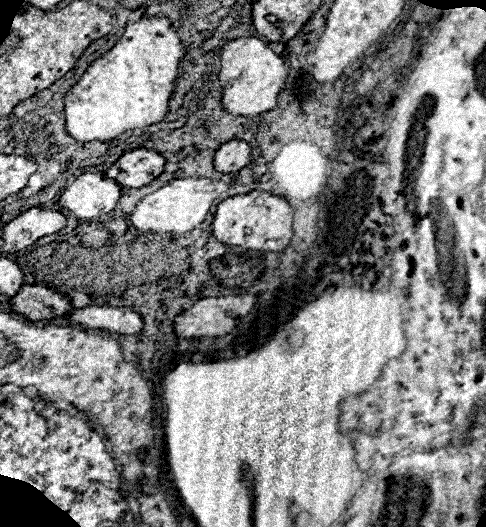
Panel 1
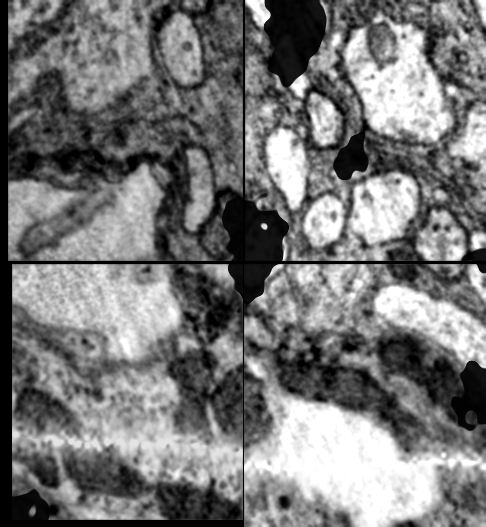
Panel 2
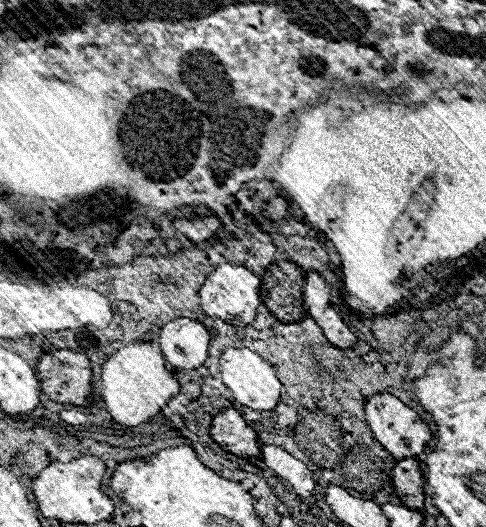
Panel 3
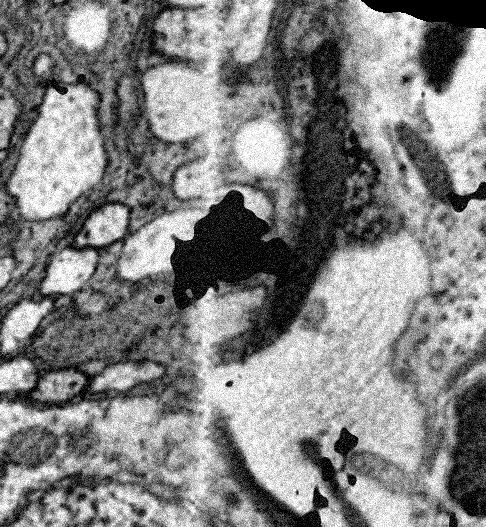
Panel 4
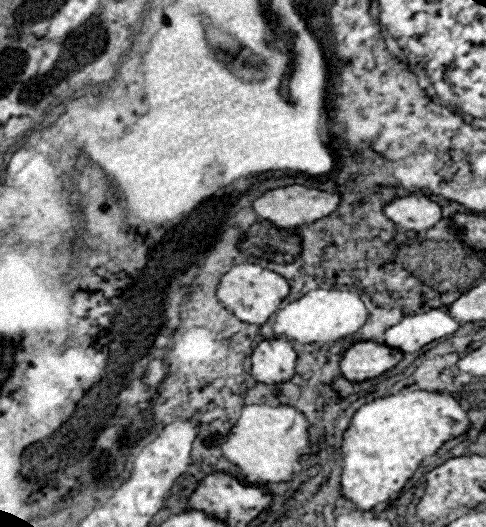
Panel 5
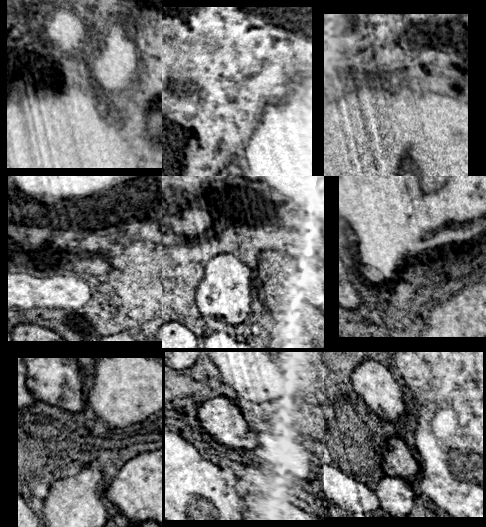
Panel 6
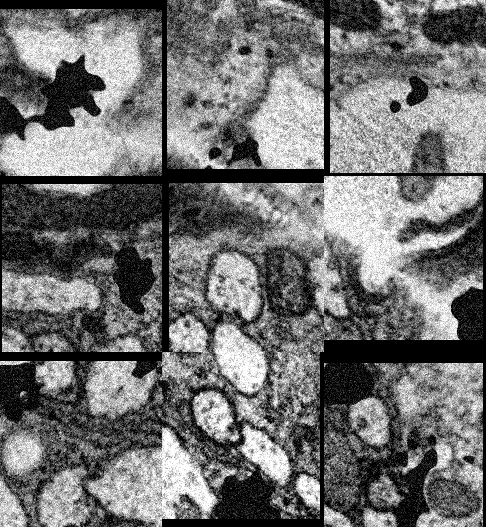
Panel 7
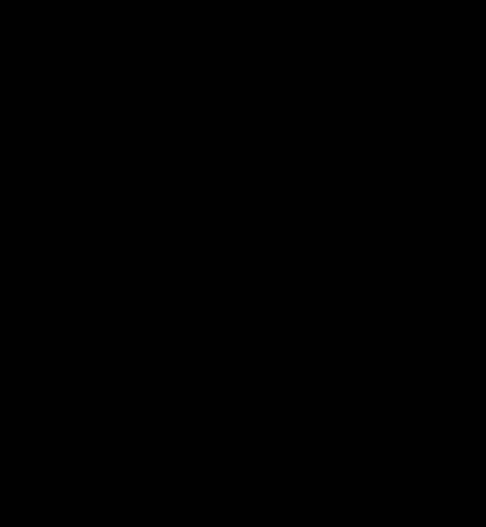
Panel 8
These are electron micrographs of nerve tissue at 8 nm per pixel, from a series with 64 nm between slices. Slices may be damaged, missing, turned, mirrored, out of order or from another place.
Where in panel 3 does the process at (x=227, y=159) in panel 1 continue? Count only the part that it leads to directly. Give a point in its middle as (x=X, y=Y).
(x=184, y=343)

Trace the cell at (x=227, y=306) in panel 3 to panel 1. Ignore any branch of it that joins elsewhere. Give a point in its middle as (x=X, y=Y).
(x=256, y=220)

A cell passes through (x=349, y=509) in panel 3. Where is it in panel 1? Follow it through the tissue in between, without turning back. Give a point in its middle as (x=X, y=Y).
(x=21, y=231)

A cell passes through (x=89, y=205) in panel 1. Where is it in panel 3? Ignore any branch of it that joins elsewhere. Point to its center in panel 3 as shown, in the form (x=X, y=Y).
(x=295, y=473)

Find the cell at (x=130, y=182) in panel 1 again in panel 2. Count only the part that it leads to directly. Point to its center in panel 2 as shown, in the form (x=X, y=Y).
(x=326, y=126)

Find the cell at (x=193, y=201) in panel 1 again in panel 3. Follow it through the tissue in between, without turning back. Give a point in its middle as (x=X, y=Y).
(x=253, y=382)

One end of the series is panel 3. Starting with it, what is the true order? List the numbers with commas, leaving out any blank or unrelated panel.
3, 2, 6, 7, 5, 4, 1

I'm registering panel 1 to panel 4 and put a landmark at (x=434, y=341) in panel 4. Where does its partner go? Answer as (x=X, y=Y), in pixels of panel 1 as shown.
(x=390, y=412)

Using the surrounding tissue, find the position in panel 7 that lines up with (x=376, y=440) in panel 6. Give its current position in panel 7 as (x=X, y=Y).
(x=367, y=476)

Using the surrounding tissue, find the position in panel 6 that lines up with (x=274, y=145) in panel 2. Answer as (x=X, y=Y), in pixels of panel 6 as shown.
(x=272, y=380)

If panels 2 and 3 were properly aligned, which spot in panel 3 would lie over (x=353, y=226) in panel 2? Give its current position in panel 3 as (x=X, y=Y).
(x=148, y=350)

